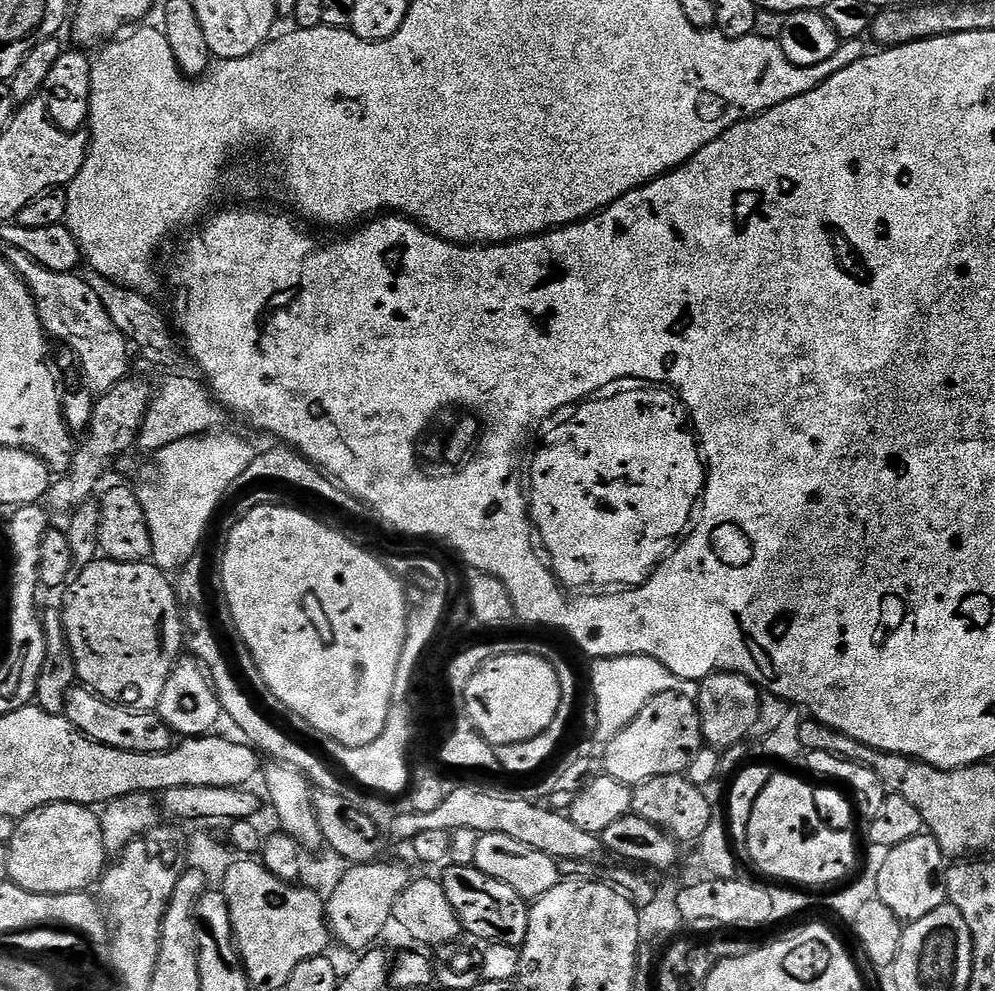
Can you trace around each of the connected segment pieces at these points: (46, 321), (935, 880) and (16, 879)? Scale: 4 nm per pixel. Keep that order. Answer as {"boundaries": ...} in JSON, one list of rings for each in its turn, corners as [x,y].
{"boundaries":[[[[6,246],[2,252],[12,268],[27,282],[32,296],[36,299],[43,328],[49,337],[64,342],[78,356],[89,389],[95,393],[108,392],[118,382],[127,379],[130,366],[130,345],[98,299],[98,294],[90,289],[85,277],[77,273],[46,270],[34,262],[28,254]]],[[[921,834],[910,838],[910,842],[902,842],[902,846],[887,849],[884,861],[876,872],[875,899],[886,902],[890,910],[902,922],[911,922],[918,918],[926,918],[930,910],[938,910],[948,898],[944,885],[946,857],[934,837]]],[[[47,804],[28,816],[19,817],[16,829],[8,844],[8,880],[34,894],[83,893],[95,885],[106,871],[106,853],[103,846],[101,817],[91,807],[82,804]]]]}

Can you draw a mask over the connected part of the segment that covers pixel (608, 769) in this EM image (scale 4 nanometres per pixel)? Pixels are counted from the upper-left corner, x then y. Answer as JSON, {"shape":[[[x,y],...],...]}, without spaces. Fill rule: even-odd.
{"shape":[[[673,692],[658,694],[658,698],[646,702],[642,714],[603,749],[604,772],[629,786],[666,774],[684,774],[703,747],[704,731],[697,701]]]}

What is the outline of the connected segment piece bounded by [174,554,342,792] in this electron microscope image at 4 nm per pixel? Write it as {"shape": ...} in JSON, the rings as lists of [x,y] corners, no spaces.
{"shape":[[[197,554],[188,559],[188,563],[179,569],[174,580],[174,587],[176,598],[180,601],[180,611],[184,618],[187,651],[204,665],[212,681],[212,686],[216,689],[216,696],[223,708],[223,715],[227,718],[229,716],[236,723],[237,730],[241,732],[239,735],[251,744],[257,753],[263,754],[265,757],[268,755],[271,761],[289,764],[298,770],[302,770],[319,791],[340,792],[342,786],[340,786],[339,778],[310,749],[303,748],[298,741],[291,740],[278,725],[271,724],[256,709],[255,702],[244,693],[243,686],[236,681],[236,676],[232,673],[232,668],[228,665],[223,650],[220,649],[220,640],[216,637],[211,622],[208,621],[208,612],[204,609],[204,560],[202,557],[203,555]]]}

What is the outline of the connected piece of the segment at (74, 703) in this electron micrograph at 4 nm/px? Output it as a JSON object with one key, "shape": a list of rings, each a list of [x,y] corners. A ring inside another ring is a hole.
{"shape":[[[83,686],[72,688],[65,700],[62,714],[74,726],[78,726],[82,734],[86,734],[102,746],[114,746],[118,750],[135,752],[164,752],[174,743],[172,729],[155,711],[142,712],[134,708],[125,708],[122,704],[111,704]]]}

